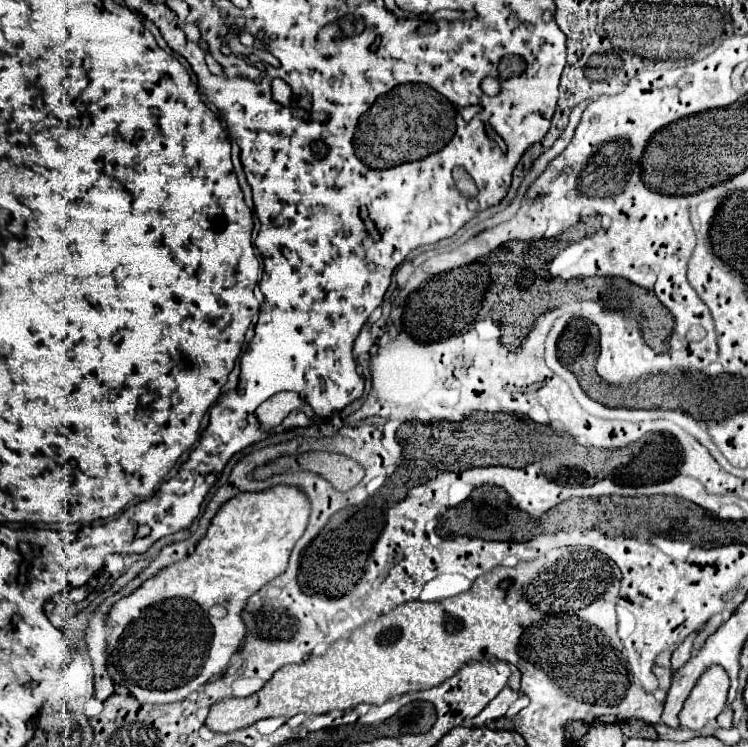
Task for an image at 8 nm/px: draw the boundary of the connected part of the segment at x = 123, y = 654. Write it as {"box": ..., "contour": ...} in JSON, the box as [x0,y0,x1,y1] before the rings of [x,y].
{"box":[106,485,310,705],"contour":[[[276,485],[264,491],[238,493],[238,497],[226,501],[214,515],[206,537],[196,545],[192,555],[162,569],[132,595],[114,603],[108,619],[116,623],[118,633],[110,637],[106,665],[114,683],[128,687],[140,703],[158,705],[182,701],[198,691],[214,673],[222,673],[246,635],[246,627],[240,619],[246,599],[286,571],[290,551],[306,531],[308,519],[310,499],[296,485]]]}

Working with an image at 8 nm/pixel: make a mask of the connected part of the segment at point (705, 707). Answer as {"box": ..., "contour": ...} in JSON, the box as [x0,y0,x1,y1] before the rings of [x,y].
{"box":[680,665,730,731],"contour":[[[712,665],[698,679],[680,713],[680,725],[700,731],[710,719],[726,709],[730,679],[720,665]]]}

